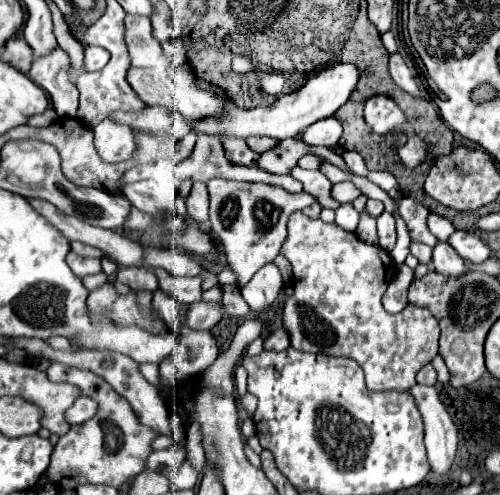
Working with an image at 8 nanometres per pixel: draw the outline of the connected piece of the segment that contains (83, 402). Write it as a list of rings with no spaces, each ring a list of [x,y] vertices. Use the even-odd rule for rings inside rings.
[[[80,396],[68,410],[68,424],[80,424],[86,418],[90,420],[94,414],[96,414],[96,402],[86,396]]]

